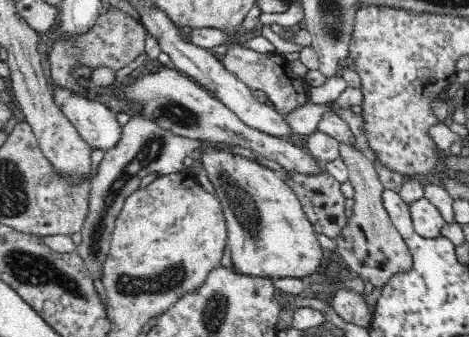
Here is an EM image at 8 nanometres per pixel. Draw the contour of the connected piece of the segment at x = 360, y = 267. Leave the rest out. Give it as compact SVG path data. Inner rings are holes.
M338 141L338 153L348 168L348 181L354 188L354 195L352 195L352 215L346 219L346 225L342 227L342 231L337 236L336 247L351 274L366 279L368 283L376 287L382 287L388 283L388 279L394 273L410 270L412 254L399 231L393 226L389 213L384 207L382 194L386 189L378 178L373 162L353 143Z

